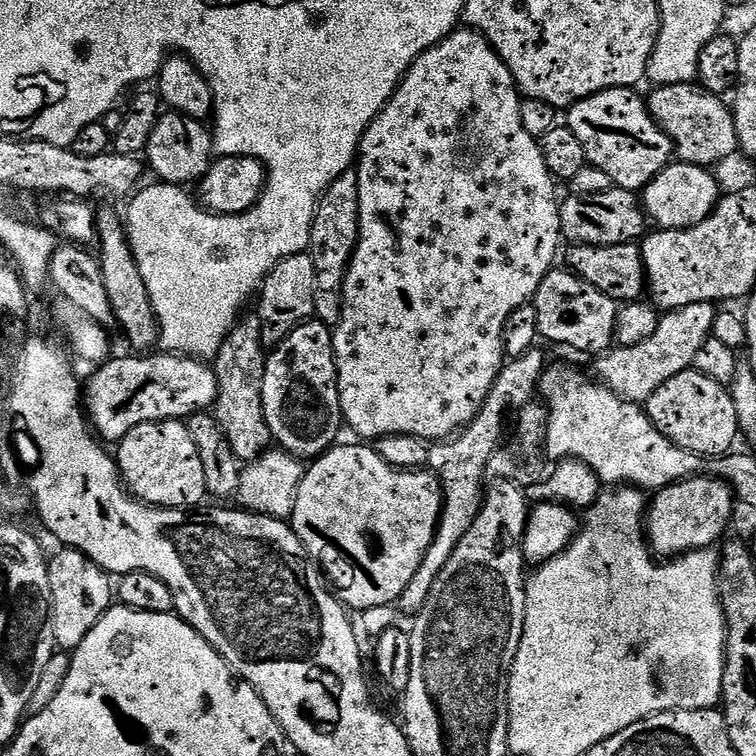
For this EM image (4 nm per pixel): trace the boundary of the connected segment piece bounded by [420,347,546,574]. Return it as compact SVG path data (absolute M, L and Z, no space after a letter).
M534 347L526 354L509 359L504 367L501 368L500 374L480 413L459 434L443 442L433 443L429 447L427 467L431 469L436 479L440 481L440 489L444 492L444 506L440 509L440 521L436 527L436 536L433 538L430 550L420 567L421 573L427 574L429 572L429 574L435 574L441 572L446 566L448 559L452 557L453 550L462 542L462 538L466 538L466 532L470 530L470 526L474 526L474 522L480 513L480 508L484 504L486 495L486 483L484 484L484 480L486 481L488 476L488 463L501 443L500 435L504 432L504 412L510 411L511 408L513 410L523 408L525 404L535 397L532 395L537 395L538 385L546 371L544 356L540 351L539 347Z

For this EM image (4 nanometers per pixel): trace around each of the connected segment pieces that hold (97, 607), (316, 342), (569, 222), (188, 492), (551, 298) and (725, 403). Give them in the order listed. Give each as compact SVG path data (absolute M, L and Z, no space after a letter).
M67 546L48 561L50 594L52 595L52 625L57 649L75 650L94 630L94 626L114 604L114 580L104 569L77 548Z
M313 318L299 324L281 344L267 353L262 378L262 406L273 441L283 451L297 457L315 458L324 455L341 439L340 428L345 427L344 411L340 405L340 387L336 377L336 355L332 349L333 329Z
M613 186L602 194L589 196L572 194L569 197L568 201L565 199L560 205L560 230L565 241L572 244L631 244L645 235L646 213L642 207L641 197L637 193Z
M159 420L134 426L117 448L120 449L114 452L114 459L120 469L120 479L139 503L153 508L192 510L195 504L206 500L206 474L202 474L202 458L198 458L198 446L190 438L187 423Z
M563 271L548 272L536 291L534 303L541 337L552 344L565 344L576 352L609 351L616 340L617 301L590 286L590 282L580 279L575 272Z
M695 370L674 374L674 378L662 382L646 401L646 411L662 435L695 456L731 453L737 447L736 436L741 435L731 391L714 382L714 378Z

